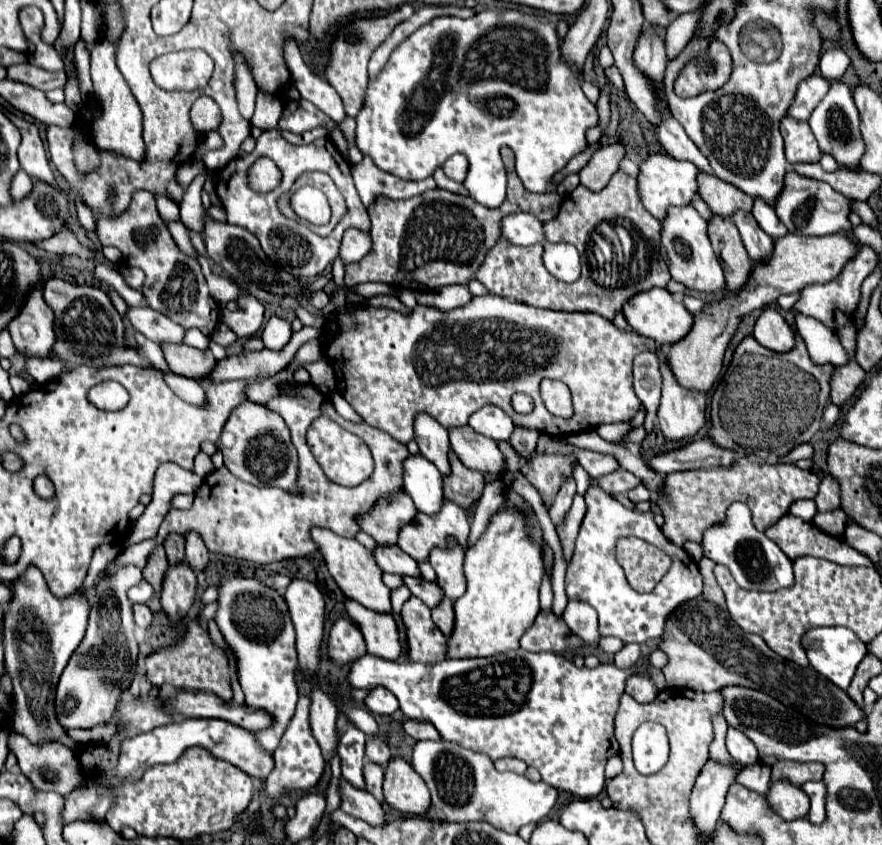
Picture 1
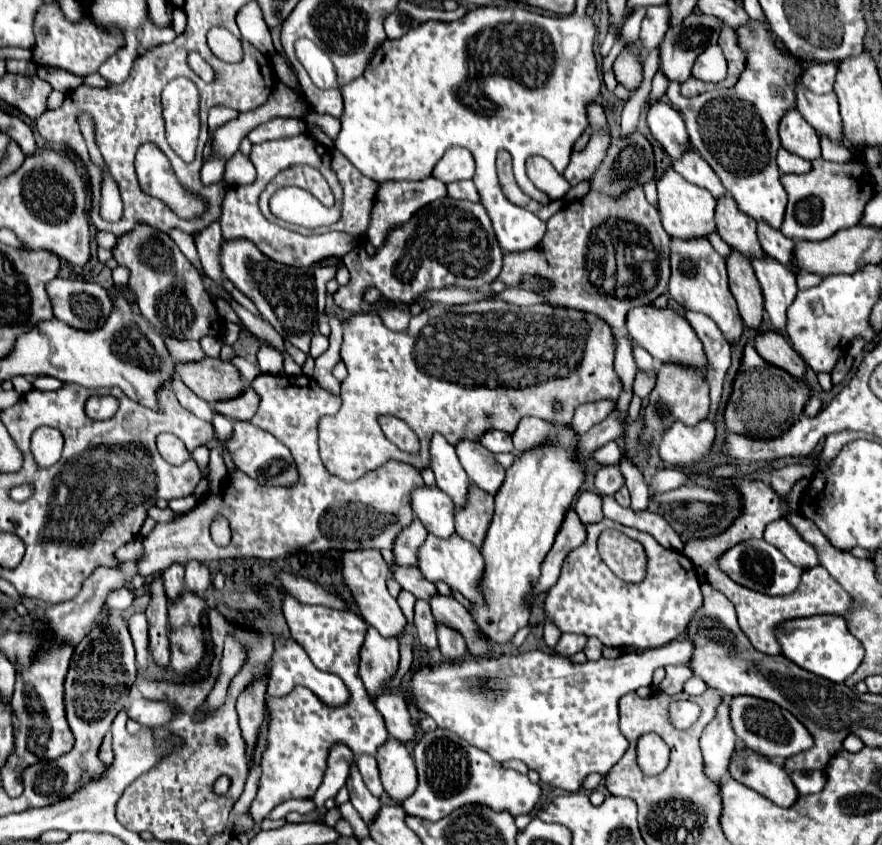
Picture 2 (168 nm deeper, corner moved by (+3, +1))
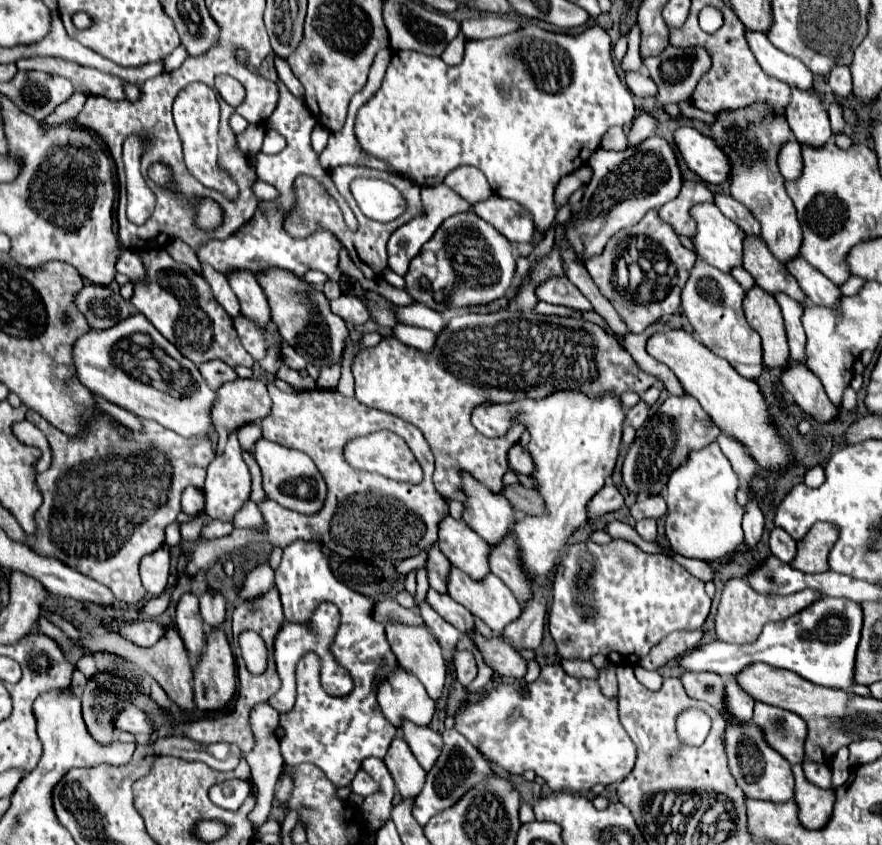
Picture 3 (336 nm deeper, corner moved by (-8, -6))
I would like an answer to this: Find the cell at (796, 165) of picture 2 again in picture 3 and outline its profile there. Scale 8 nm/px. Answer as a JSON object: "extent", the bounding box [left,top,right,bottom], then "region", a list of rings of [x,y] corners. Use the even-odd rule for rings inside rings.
{"extent":[779,139,803,181],"region":[[[795,139],[787,141],[787,145],[783,145],[783,149],[779,151],[779,169],[787,181],[795,181],[803,173],[801,145]]]}

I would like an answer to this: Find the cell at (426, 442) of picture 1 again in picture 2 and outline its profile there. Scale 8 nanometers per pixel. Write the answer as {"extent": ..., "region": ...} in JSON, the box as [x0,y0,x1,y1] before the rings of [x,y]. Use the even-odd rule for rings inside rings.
{"extent":[430,434,470,508],"region":[[[434,434],[430,444],[430,462],[432,470],[436,474],[436,484],[440,490],[444,490],[456,508],[464,508],[468,500],[468,486],[470,480],[456,456],[456,450],[452,444],[446,442],[442,434]]]}

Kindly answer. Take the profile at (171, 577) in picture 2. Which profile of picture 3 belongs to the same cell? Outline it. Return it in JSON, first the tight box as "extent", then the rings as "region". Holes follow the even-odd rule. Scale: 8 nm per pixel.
{"extent":[175,593,205,659],"region":[[[185,593],[177,603],[177,617],[175,625],[183,637],[183,643],[193,659],[199,659],[205,647],[205,623],[199,615],[199,601],[193,593]]]}

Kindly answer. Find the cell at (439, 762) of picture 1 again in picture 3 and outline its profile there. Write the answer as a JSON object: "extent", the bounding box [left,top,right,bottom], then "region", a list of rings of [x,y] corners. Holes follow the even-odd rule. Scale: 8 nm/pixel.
{"extent":[413,729,497,827],"region":[[[455,729],[443,731],[443,749],[441,755],[437,757],[433,769],[427,773],[427,783],[423,787],[423,791],[415,797],[415,807],[413,807],[413,817],[417,819],[417,823],[421,827],[425,827],[425,823],[439,815],[441,811],[453,807],[469,789],[477,787],[479,783],[483,783],[485,779],[495,777],[497,773],[491,769],[489,761],[479,753],[479,749],[475,749],[461,733],[457,733]]]}

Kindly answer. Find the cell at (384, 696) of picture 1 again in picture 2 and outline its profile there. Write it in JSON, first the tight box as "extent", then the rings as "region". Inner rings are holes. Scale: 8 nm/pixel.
{"extent":[374,694,416,744],"region":[[[402,694],[380,696],[380,698],[376,698],[374,704],[376,704],[378,712],[384,716],[386,730],[392,738],[396,738],[402,744],[414,740],[416,726],[414,726],[414,720],[408,712],[408,706],[406,706]]]}

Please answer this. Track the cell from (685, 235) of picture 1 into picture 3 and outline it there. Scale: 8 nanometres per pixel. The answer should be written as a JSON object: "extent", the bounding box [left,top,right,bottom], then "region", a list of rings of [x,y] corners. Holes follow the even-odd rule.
{"extent":[681,259,763,379],"region":[[[697,259],[683,287],[681,307],[689,323],[693,325],[697,339],[705,347],[709,347],[715,355],[727,359],[735,367],[735,371],[739,371],[739,375],[747,379],[755,379],[761,375],[763,369],[761,339],[759,333],[751,329],[751,325],[743,315],[743,307],[741,307],[743,297],[745,297],[745,289],[729,273],[721,273],[713,265],[707,265],[703,259]]]}

